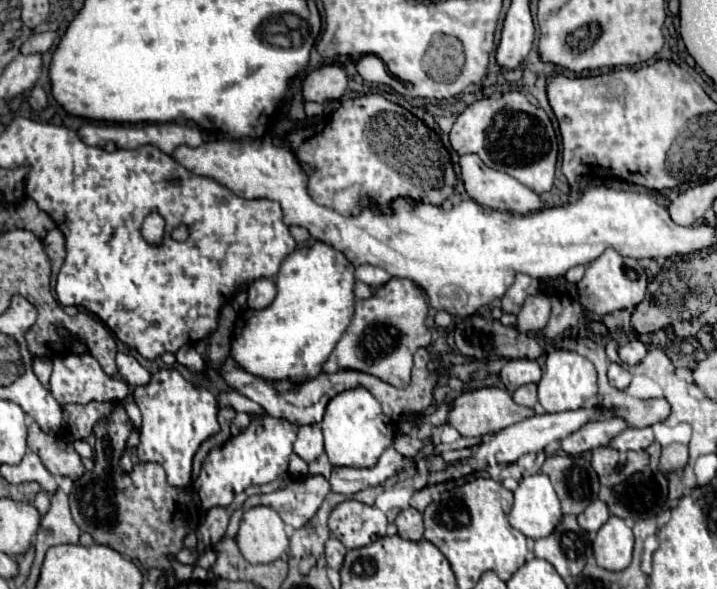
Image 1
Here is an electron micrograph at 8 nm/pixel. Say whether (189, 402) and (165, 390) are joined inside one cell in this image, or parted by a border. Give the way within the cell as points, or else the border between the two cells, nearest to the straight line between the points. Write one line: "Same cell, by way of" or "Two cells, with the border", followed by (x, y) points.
Same cell, by way of (177, 395)

